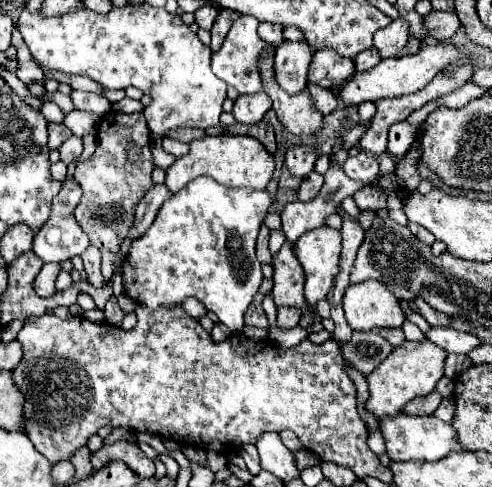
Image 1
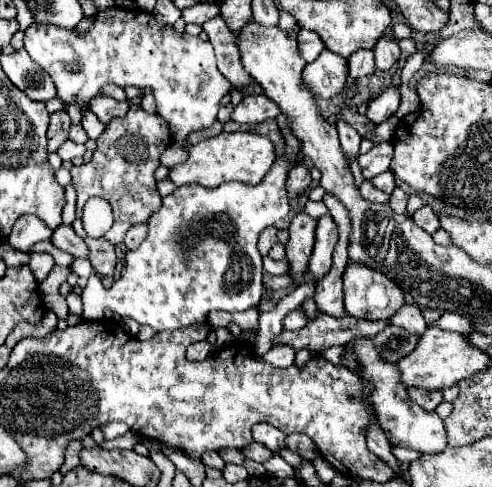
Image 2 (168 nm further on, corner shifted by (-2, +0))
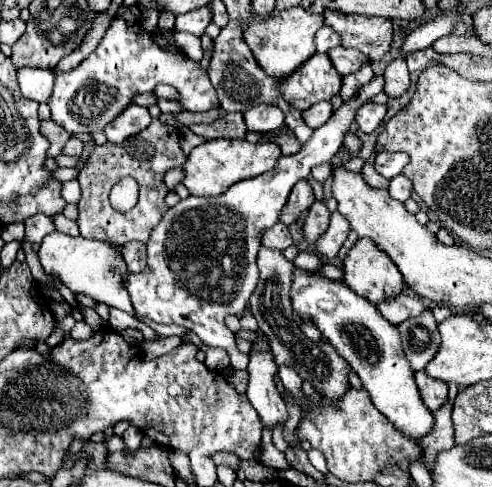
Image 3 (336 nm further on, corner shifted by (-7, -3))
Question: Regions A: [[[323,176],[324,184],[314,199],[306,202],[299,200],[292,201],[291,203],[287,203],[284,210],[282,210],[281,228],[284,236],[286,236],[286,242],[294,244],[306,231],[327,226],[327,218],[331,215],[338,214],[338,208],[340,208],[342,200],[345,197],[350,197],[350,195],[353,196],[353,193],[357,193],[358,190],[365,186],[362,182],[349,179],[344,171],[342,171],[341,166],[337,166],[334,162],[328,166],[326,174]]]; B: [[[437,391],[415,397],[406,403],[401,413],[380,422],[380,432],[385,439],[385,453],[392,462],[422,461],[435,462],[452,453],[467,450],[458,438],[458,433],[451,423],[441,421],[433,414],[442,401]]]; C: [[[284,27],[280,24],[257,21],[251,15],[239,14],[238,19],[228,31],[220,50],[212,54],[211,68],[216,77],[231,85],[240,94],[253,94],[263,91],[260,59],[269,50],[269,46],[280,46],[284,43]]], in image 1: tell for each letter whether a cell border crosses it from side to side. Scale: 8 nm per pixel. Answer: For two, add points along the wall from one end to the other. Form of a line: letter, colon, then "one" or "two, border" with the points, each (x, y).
A: one
B: two, border (402, 412), (414, 415), (432, 414)
C: two, border (260, 22), (256, 32), (268, 46)

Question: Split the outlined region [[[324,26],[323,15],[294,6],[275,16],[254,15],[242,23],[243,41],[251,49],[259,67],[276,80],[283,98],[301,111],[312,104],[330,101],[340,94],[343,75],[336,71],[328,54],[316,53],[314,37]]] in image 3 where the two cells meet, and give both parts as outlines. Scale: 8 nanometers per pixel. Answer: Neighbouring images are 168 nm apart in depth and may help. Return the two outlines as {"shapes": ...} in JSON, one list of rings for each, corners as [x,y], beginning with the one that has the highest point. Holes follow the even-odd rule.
{"shapes":[[[[294,6],[275,16],[254,15],[242,23],[243,41],[251,49],[253,57],[267,76],[277,83],[287,79],[298,68],[302,68],[307,60],[316,54],[314,37],[319,28],[324,26],[323,15]]],[[[316,53],[302,68],[298,68],[287,79],[278,83],[279,90],[288,104],[292,104],[301,111],[308,110],[312,104],[330,101],[333,96],[340,94],[343,75],[336,71],[328,54]]]]}

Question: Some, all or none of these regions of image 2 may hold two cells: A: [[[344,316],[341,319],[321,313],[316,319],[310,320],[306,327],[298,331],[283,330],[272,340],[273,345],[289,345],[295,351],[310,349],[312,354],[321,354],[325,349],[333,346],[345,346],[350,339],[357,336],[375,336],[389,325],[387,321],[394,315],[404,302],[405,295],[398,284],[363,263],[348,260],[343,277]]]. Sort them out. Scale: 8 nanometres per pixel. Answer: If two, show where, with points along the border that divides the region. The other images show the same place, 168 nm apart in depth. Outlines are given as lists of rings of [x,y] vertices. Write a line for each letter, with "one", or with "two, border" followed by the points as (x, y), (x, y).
A: two, border (346, 314), (370, 321), (386, 320)

